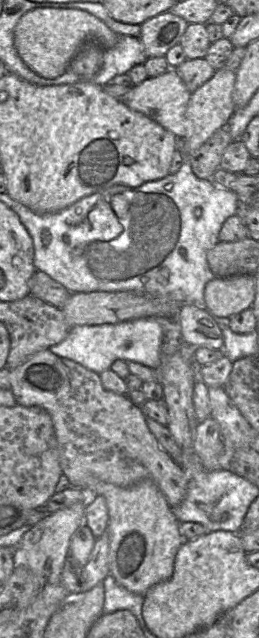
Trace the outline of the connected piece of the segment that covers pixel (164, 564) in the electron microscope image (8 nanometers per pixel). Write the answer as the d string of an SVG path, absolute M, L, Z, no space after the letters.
M85 477L85 484L85 492L89 497L101 495L107 503L110 575L128 591L141 595L153 585L169 580L173 575L175 557L184 542L184 537L180 532L180 522L157 485L151 480L143 480L130 487L119 487L97 477Z

